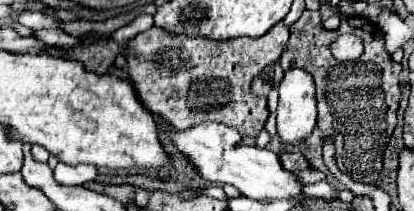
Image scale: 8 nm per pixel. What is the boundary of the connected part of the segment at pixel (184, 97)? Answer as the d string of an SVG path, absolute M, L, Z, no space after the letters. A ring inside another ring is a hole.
M278 23L272 27L262 39L252 39L252 37L240 37L240 39L230 39L222 43L214 43L210 39L200 39L200 37L186 37L186 35L172 35L164 29L152 27L144 33L138 33L134 39L128 41L128 47L120 47L116 51L116 41L114 39L82 39L76 47L70 51L64 49L64 55L68 59L80 61L88 71L94 71L98 75L104 75L116 61L116 53L124 55L128 61L128 75L130 81L138 93L138 99L142 105L152 111L154 115L160 115L168 123L172 123L176 129L188 129L192 125L198 125L202 121L218 121L224 125L234 127L242 137L250 135L256 137L268 119L268 109L266 109L266 97L252 95L250 85L254 77L270 63L278 61L286 43L288 43L290 31L284 27L284 23Z

